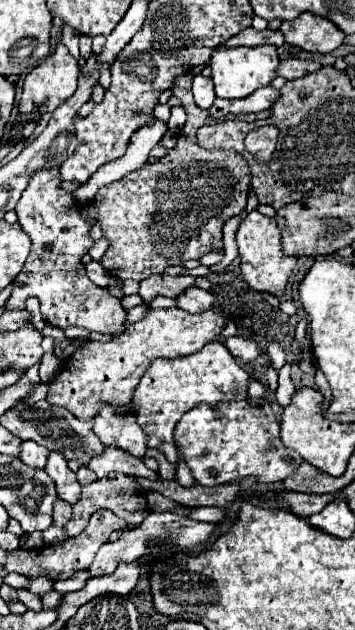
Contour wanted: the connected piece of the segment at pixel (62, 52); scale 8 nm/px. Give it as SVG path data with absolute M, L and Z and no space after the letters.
M57 43L55 51L51 55L47 55L37 67L33 67L31 73L25 77L23 93L21 93L21 99L19 99L19 105L17 105L19 113L39 117L39 113L55 111L63 101L67 101L75 93L79 71L81 71L79 63L71 57L67 47L63 43Z

